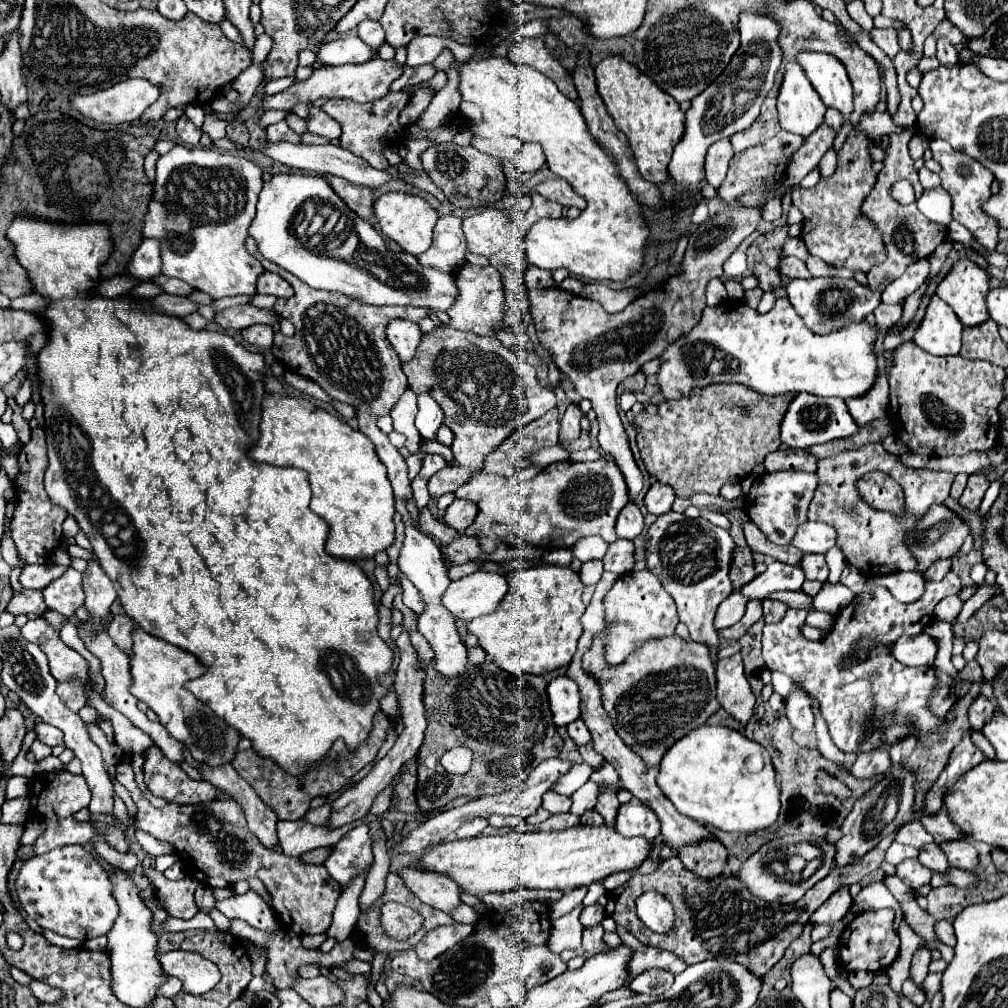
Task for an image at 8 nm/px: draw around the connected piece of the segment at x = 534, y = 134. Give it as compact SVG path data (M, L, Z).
M507 56L469 58L465 62L455 62L453 68L459 72L459 92L463 100L477 104L483 110L485 122L497 124L505 134L511 134L521 142L539 142L547 156L547 168L553 174L565 178L578 194L587 196L587 208L579 214L579 218L541 218L531 226L527 234L529 262L545 270L565 268L571 274L589 280L625 280L631 272L635 272L643 264L643 244L649 230L645 228L639 202L629 194L625 182L617 176L613 160L603 150L599 150L597 142L589 134L579 104L563 96L555 82L539 70L515 64Z

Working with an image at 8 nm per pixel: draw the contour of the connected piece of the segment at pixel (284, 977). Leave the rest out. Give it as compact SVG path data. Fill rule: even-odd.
M239 918L231 920L229 932L235 934L235 938L251 938L255 944L263 944L271 950L271 964L265 966L265 972L273 978L275 988L293 988L299 980L297 968L309 962L309 950L301 946L301 938L293 932L279 928L269 936Z

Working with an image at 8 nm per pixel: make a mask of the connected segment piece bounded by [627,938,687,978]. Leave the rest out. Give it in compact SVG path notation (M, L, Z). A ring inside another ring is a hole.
M633 938L631 944L627 942L627 946L631 946L631 950L633 950L633 956L631 956L631 976L633 978L645 970L651 970L651 968L663 968L671 974L681 974L687 968L683 964L683 960L677 958L675 954L645 946L637 938Z

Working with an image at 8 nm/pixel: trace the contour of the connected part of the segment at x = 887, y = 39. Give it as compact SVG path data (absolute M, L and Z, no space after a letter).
M875 28L875 30L871 30L871 38L873 38L873 42L889 56L889 58L895 58L897 54L899 54L899 44L897 44L897 32L893 30L893 28L889 28L889 30L879 30L879 28Z

